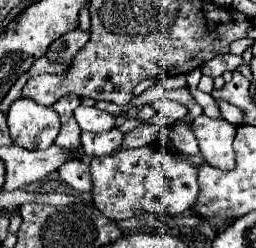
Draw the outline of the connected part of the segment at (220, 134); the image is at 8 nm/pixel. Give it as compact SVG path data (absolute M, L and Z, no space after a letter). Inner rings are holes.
M205 114L197 116L191 124L195 138L199 140L199 150L211 166L221 170L231 170L235 166L233 138L237 126L223 118L209 118Z

